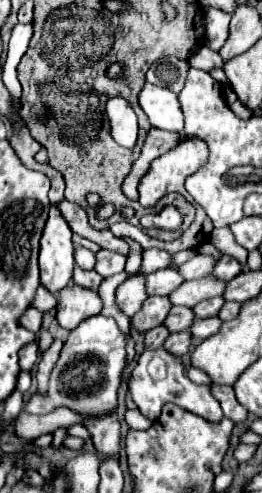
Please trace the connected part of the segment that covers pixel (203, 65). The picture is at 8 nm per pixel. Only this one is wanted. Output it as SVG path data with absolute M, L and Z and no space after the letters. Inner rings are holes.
M200 47L188 61L190 61L192 67L200 67L200 69L206 69L206 71L212 71L212 69L218 69L224 65L222 57L208 47Z

